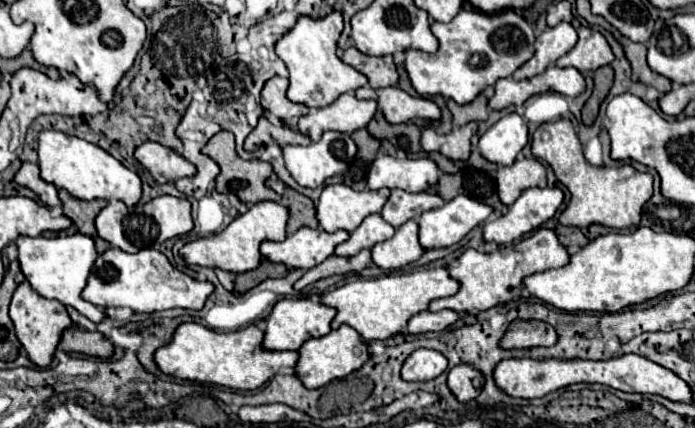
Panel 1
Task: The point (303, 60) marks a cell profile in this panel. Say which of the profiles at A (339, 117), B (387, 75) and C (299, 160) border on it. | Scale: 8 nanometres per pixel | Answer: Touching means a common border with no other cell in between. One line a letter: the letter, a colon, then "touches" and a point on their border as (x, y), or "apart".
A: touches (333, 101)
B: touches (353, 67)
C: apart

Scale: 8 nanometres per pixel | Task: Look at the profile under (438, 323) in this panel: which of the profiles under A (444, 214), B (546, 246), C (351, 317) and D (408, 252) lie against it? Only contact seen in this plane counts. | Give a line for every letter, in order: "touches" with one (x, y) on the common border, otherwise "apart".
A: apart
B: touches (443, 309)
C: touches (412, 316)
D: apart

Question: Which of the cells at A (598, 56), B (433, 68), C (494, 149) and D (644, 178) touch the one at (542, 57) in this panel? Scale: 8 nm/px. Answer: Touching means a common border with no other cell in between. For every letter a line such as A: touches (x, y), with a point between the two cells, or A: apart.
A: touches (571, 47)
B: touches (527, 59)
C: apart
D: apart

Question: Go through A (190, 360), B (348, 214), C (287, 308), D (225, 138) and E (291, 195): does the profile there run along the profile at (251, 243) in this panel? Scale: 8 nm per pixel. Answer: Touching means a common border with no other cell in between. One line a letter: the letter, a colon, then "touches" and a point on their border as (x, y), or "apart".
A: apart
B: apart
C: apart
D: touches (263, 201)
E: touches (287, 212)

